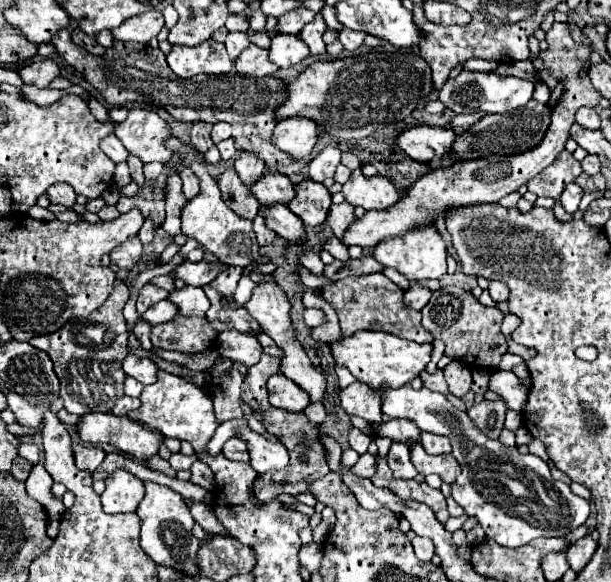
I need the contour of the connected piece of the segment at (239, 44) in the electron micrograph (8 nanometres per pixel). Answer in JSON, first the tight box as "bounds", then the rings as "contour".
{"bounds":[224,33,250,61],"contour":[[[228,33],[224,45],[226,45],[226,49],[228,49],[230,59],[234,61],[234,59],[250,45],[250,41],[248,41],[248,35],[246,35],[246,33]]]}

